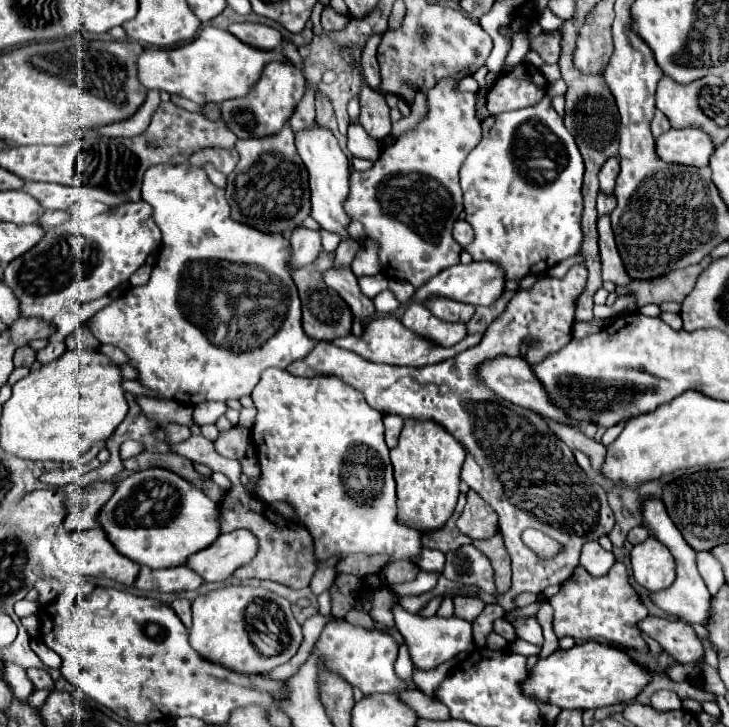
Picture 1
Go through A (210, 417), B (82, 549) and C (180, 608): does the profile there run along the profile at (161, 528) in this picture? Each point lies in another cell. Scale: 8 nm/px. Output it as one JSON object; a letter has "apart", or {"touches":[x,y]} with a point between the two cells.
{"A":"apart","B":{"touches":[116,548]},"C":"apart"}

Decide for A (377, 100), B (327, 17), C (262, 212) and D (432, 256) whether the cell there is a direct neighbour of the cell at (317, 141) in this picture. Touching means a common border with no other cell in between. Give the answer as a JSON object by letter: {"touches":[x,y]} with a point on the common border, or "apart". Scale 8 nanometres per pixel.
{"A":"apart","B":"apart","C":{"touches":[306,171]},"D":{"touches":[346,196]}}

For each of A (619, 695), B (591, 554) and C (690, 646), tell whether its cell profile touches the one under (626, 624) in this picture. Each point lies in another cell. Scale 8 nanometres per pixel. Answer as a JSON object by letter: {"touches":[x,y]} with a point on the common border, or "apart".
{"A":{"touches":[605,642]},"B":{"touches":[595,575]},"C":{"touches":[640,621]}}

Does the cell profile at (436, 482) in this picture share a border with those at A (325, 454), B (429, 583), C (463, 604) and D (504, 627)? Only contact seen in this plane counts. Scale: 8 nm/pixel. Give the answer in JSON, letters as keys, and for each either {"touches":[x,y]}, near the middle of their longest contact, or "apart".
{"A":{"touches":[396,497]},"B":"apart","C":"apart","D":"apart"}

